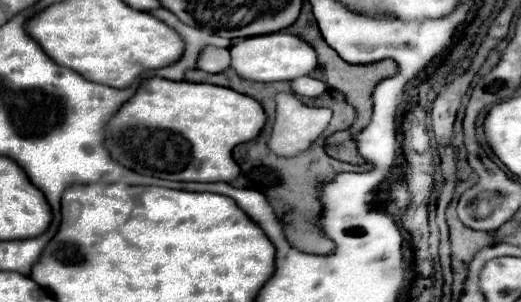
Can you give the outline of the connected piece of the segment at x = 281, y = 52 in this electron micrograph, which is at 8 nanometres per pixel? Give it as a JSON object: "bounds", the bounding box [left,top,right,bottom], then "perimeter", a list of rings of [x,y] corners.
{"bounds":[230,33,318,81],"perimeter":[[[276,33],[276,35],[258,35],[252,39],[234,41],[230,47],[232,55],[232,69],[250,81],[292,81],[304,75],[310,75],[318,67],[316,51],[304,39],[290,35],[290,33]]]}

